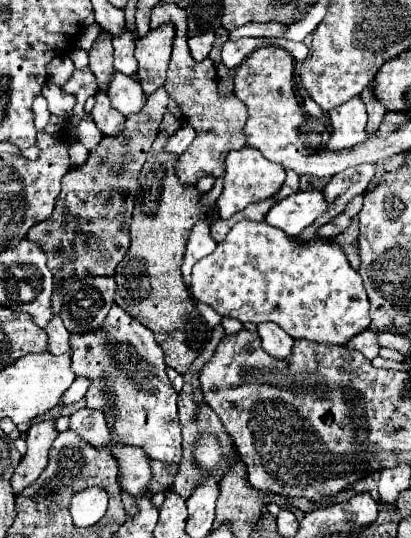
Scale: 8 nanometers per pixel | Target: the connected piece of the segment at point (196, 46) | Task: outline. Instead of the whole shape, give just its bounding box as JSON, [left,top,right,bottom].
[189,32,215,62]

